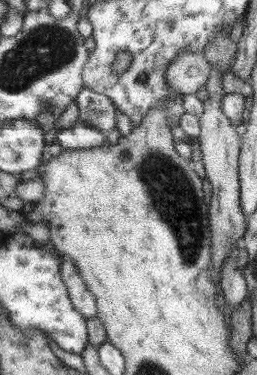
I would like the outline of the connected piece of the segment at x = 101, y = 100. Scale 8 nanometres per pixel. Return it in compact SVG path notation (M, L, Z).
M85 87L80 92L77 104L80 108L80 119L90 127L105 133L117 129L118 109L107 95L96 93Z

